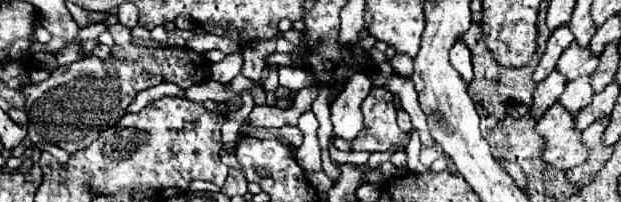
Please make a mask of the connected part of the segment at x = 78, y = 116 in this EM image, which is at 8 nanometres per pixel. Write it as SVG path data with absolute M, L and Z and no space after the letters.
M119 22L109 26L109 32L115 40L113 60L86 56L69 66L57 66L53 74L39 84L31 82L21 88L25 96L25 112L29 116L27 142L57 144L73 154L115 126L121 116L125 116L125 110L137 92L161 82L189 88L203 78L209 78L209 62L191 48L137 48L131 44L131 30Z

